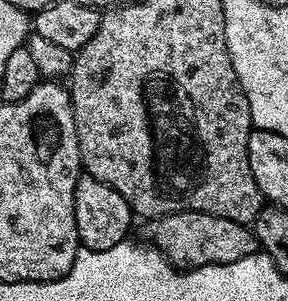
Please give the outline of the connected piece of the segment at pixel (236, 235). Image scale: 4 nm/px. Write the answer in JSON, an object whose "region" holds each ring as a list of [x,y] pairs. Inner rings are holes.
{"region":[[[180,210],[146,221],[144,225],[145,234],[150,238],[146,239],[164,254],[168,262],[178,268],[235,264],[235,260],[243,260],[259,250],[257,237],[246,223],[227,220],[207,212]]]}

